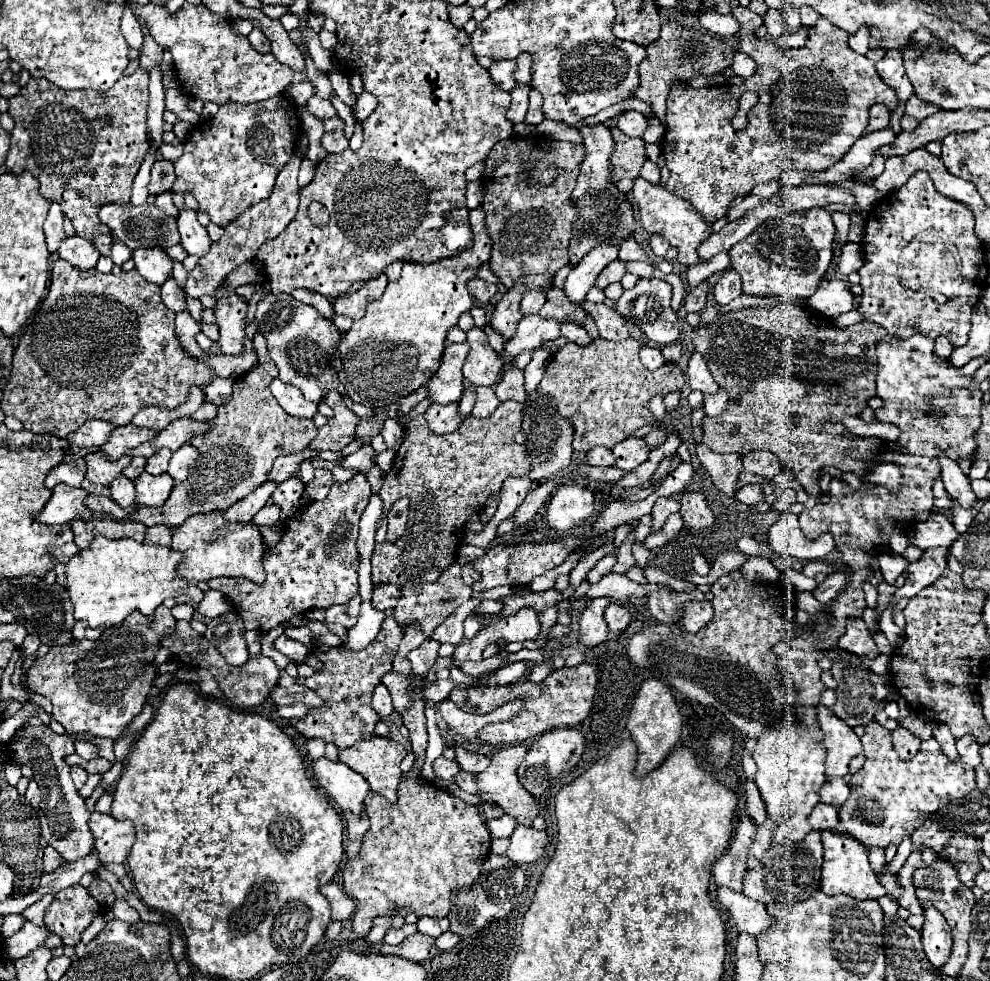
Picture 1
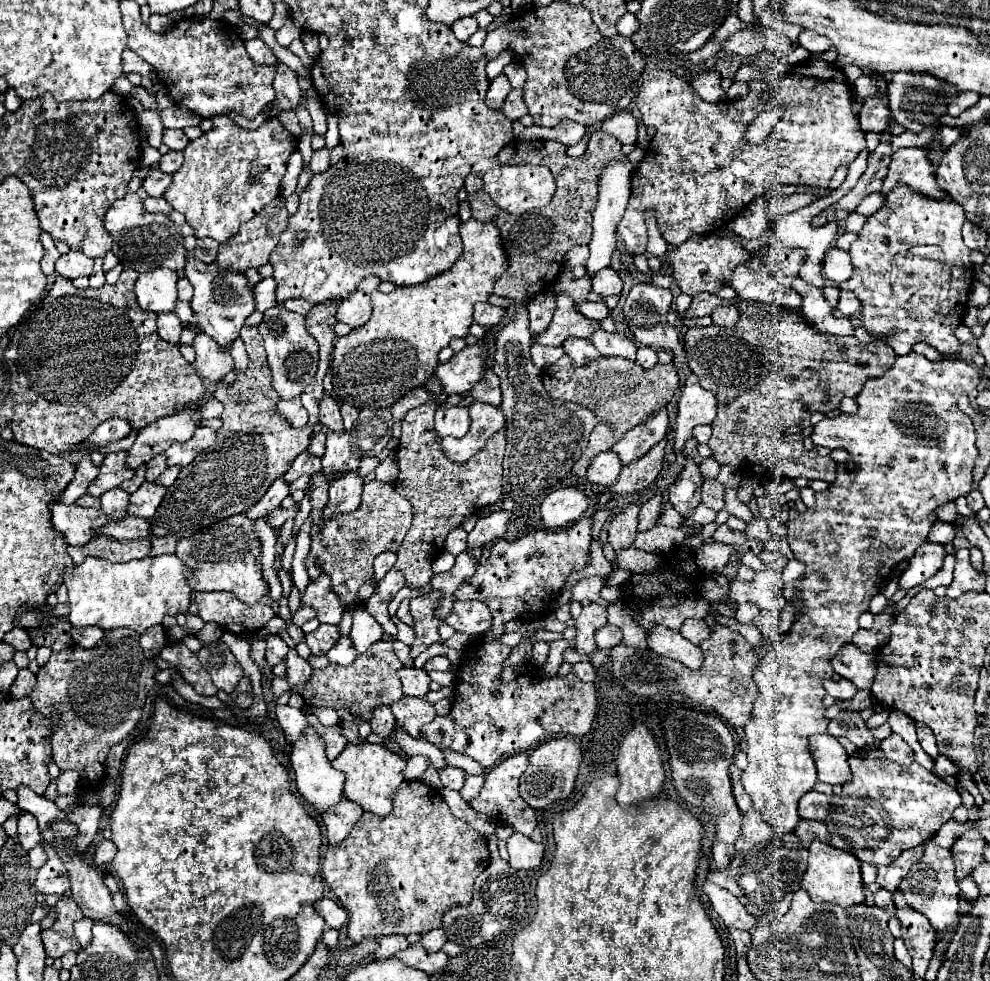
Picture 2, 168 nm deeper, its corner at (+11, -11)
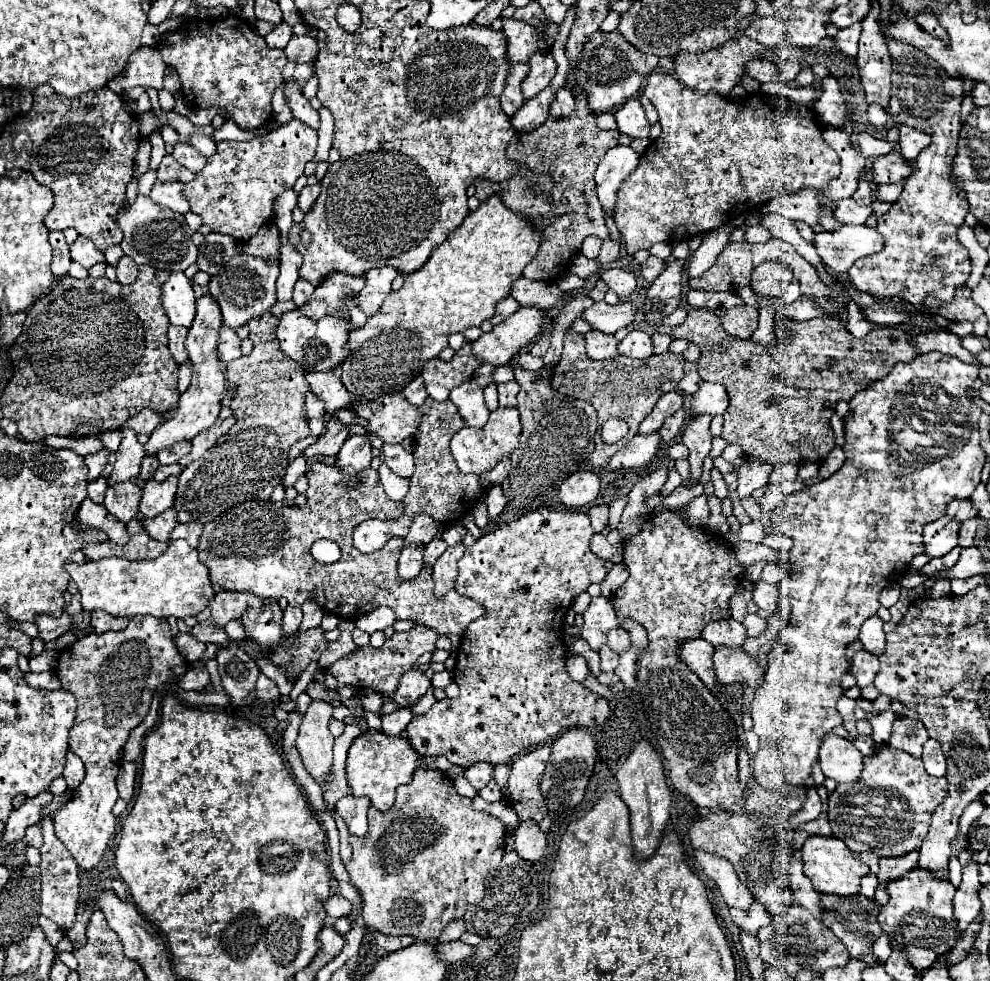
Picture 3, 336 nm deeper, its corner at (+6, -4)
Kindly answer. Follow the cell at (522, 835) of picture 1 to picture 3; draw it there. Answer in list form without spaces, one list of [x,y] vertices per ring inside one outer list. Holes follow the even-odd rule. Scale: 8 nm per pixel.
[[[523,820],[515,830],[515,852],[530,862],[542,860],[547,855],[547,834],[535,820]]]

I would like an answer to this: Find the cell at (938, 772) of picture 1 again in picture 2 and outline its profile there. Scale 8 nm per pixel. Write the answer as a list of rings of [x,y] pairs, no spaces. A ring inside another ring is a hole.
[[[860,749],[850,757],[850,769],[852,779],[844,783],[840,795],[832,797],[824,823],[830,831],[830,843],[850,851],[864,863],[892,863],[902,851],[924,843],[962,805],[960,793],[938,775],[926,771],[918,761],[910,765],[888,763],[878,749]]]

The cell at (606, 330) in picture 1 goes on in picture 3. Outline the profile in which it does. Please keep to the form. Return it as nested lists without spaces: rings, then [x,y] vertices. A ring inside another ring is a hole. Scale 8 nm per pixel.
[[[641,330],[629,332],[627,338],[619,342],[619,354],[631,356],[631,358],[649,358],[649,356],[653,356],[651,336],[647,332],[641,332]]]

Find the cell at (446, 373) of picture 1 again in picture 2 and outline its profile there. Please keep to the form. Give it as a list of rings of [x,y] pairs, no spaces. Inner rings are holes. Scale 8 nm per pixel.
[[[482,345],[464,347],[462,351],[454,353],[448,363],[438,365],[434,377],[442,383],[442,391],[446,395],[456,395],[472,389],[472,383],[480,379],[484,365],[486,351],[482,349]]]

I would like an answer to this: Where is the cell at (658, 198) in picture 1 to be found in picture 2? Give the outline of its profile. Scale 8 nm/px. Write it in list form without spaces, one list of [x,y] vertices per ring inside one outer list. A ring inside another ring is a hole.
[[[710,233],[710,235],[692,235],[682,245],[670,247],[666,257],[668,257],[672,277],[676,279],[682,293],[698,295],[702,291],[714,293],[720,287],[726,287],[732,269],[740,263],[746,263],[750,259],[750,253],[744,251],[742,245],[736,243],[734,239],[724,239],[718,233]]]

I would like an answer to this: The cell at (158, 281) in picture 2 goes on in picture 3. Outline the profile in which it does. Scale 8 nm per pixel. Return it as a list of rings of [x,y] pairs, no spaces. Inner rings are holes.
[[[171,272],[169,280],[163,288],[163,308],[175,326],[191,328],[195,318],[195,294],[191,288],[191,280],[183,272]]]

